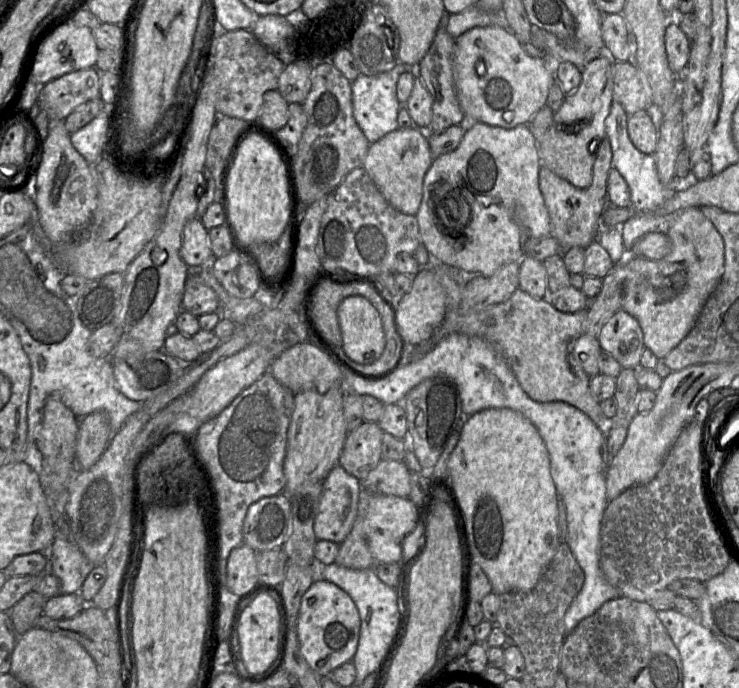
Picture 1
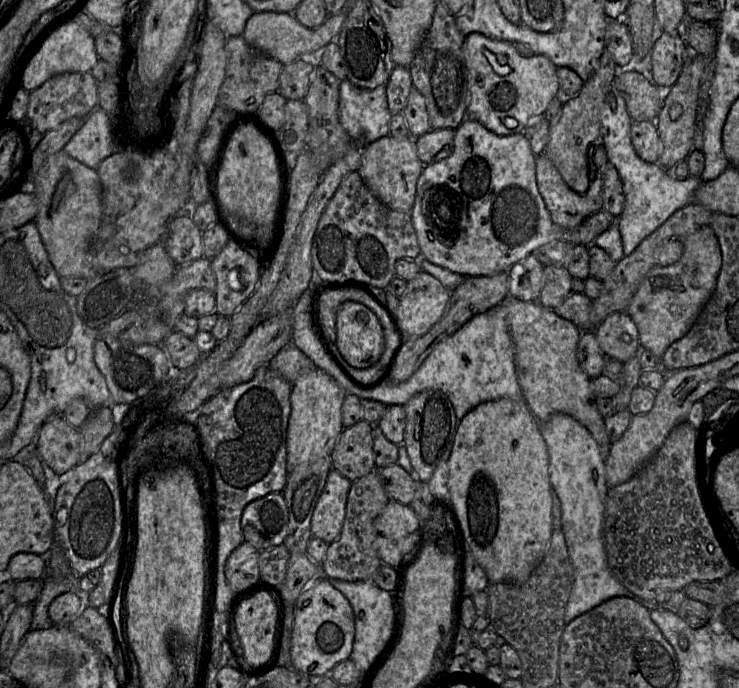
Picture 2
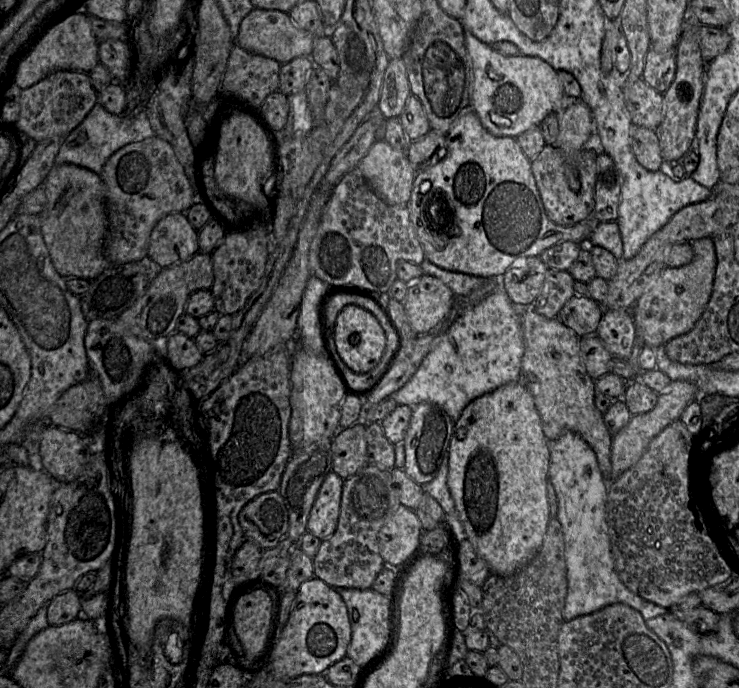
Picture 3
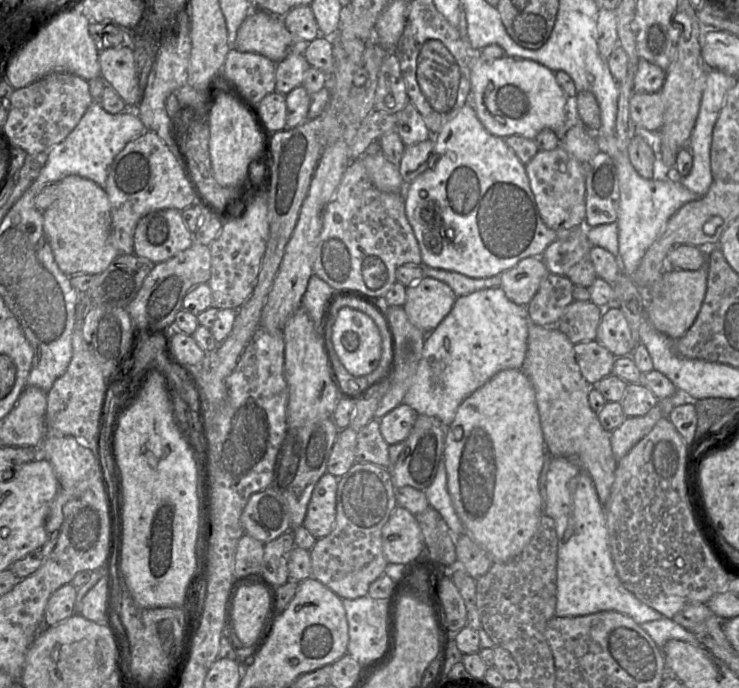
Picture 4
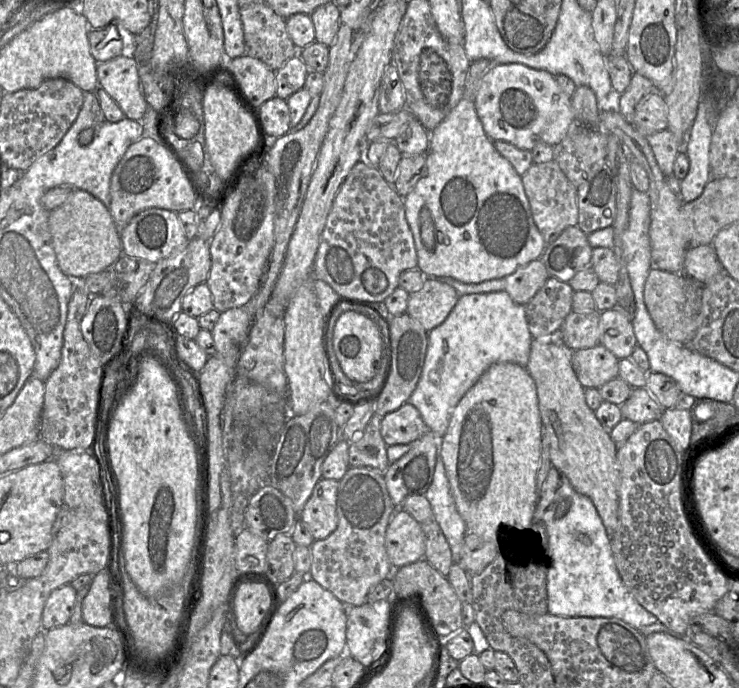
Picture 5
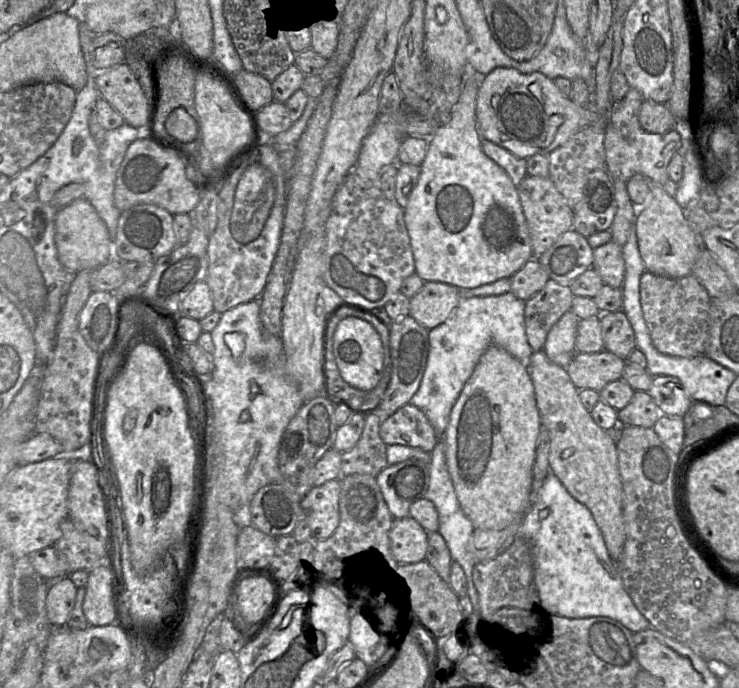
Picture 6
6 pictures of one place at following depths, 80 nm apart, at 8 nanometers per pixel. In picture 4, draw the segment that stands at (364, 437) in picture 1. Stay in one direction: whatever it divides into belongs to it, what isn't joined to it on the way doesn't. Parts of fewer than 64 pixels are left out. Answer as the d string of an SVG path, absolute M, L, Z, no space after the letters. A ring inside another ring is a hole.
M348 426L340 429L329 457L327 472L342 477L356 463L358 431Z

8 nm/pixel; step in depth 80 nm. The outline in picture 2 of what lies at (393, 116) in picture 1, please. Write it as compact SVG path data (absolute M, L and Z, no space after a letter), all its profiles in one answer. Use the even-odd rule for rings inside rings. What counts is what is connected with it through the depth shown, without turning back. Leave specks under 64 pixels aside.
M346 79L340 82L339 121L353 142L370 144L389 135L391 117L386 84L362 89Z

